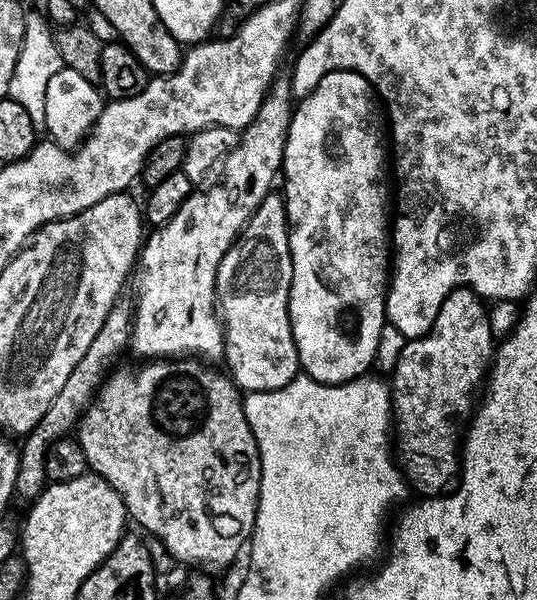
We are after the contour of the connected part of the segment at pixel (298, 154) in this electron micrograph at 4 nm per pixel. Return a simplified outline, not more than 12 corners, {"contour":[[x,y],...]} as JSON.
{"contour":[[329,72],[283,153],[302,373],[368,373],[387,322],[389,154]]}

